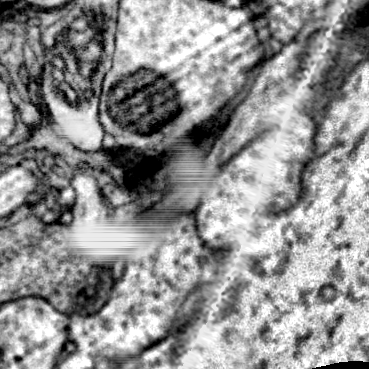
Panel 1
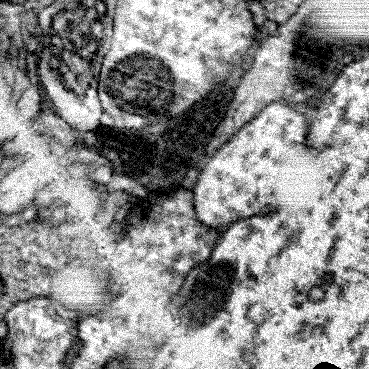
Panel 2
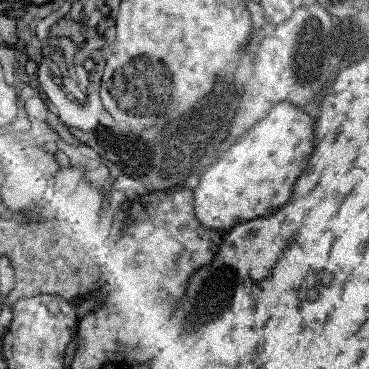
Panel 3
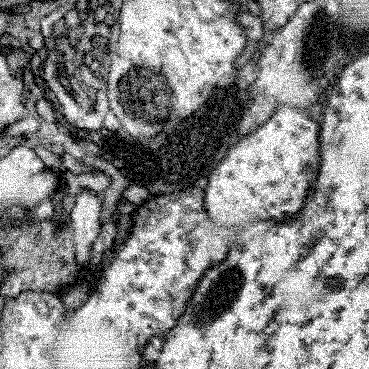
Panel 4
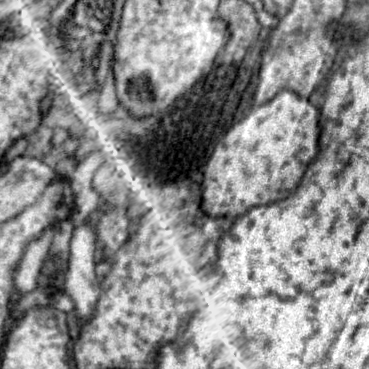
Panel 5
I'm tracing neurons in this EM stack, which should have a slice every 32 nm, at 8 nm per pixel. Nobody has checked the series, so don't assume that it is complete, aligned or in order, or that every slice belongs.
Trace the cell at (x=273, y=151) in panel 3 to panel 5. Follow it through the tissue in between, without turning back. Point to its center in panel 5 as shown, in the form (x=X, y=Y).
(x=262, y=160)

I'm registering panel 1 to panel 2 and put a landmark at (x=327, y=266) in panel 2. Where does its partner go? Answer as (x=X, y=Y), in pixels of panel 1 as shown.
(x=338, y=264)

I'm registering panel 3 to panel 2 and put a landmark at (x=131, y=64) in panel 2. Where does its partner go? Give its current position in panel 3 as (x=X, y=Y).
(x=133, y=66)

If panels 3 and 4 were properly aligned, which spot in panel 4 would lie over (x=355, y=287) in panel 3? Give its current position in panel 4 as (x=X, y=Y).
(x=364, y=292)

